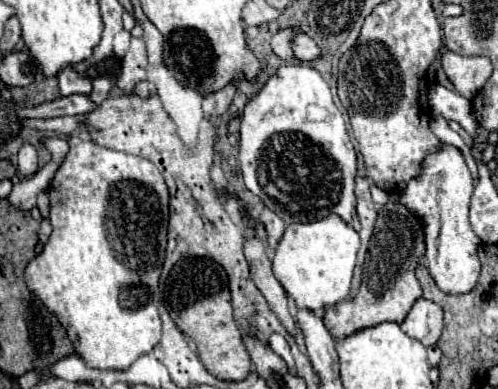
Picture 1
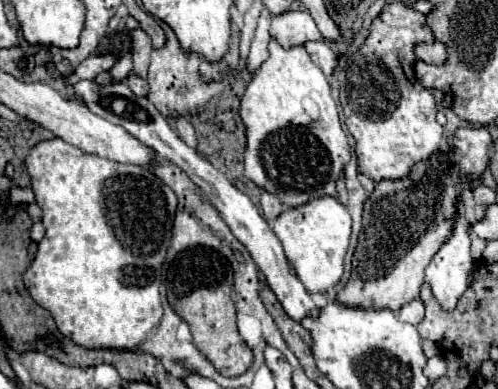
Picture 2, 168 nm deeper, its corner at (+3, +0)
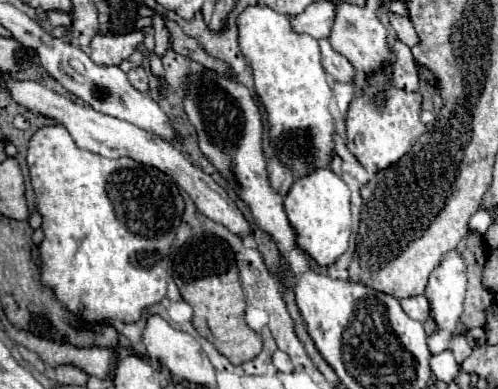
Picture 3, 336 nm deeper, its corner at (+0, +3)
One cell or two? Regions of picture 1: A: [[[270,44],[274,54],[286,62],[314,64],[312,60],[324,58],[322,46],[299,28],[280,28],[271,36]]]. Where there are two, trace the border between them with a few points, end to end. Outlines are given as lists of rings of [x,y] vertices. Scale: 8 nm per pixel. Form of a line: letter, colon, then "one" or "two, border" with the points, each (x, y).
A: two, border (299, 32), (292, 38), (292, 50), (295, 59)

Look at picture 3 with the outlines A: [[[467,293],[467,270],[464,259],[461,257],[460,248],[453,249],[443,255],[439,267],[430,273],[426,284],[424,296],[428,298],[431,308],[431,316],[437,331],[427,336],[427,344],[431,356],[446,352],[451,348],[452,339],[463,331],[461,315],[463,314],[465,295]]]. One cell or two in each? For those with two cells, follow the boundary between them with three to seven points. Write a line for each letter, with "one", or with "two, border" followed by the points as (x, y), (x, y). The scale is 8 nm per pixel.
A: one

